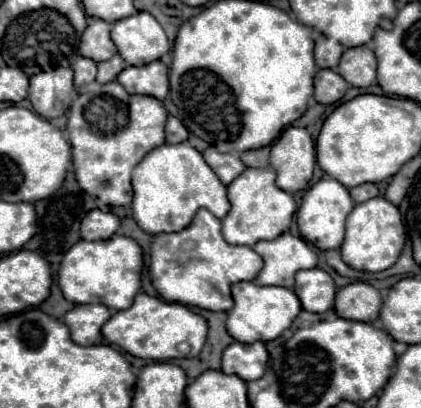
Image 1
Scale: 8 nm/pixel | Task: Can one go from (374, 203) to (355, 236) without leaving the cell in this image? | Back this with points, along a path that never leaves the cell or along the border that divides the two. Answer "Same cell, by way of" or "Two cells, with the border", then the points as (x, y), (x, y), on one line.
Same cell, by way of (368, 235)

